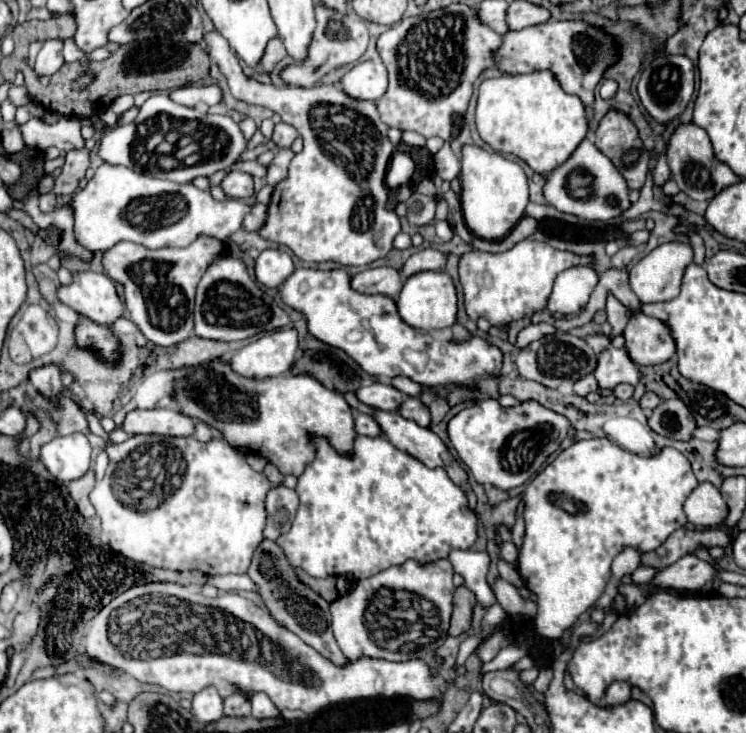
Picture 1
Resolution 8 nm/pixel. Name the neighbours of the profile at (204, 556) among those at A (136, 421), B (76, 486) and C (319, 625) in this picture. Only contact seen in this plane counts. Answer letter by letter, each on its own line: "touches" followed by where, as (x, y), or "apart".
A: touches (162, 435)
B: touches (90, 499)
C: touches (253, 554)

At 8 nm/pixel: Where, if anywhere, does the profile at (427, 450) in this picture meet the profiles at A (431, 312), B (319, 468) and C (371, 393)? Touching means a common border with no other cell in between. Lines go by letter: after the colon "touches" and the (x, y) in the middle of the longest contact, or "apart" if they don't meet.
A: apart
B: touches (409, 453)
C: touches (385, 410)

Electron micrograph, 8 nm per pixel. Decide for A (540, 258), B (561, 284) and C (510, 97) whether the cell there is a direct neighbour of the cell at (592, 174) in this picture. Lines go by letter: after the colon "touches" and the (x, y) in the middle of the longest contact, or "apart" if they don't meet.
A: apart
B: apart
C: touches (568, 157)

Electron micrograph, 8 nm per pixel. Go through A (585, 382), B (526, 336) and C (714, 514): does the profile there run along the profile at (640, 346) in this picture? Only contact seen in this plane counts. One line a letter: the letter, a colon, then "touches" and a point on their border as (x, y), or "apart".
A: apart
B: apart
C: apart

